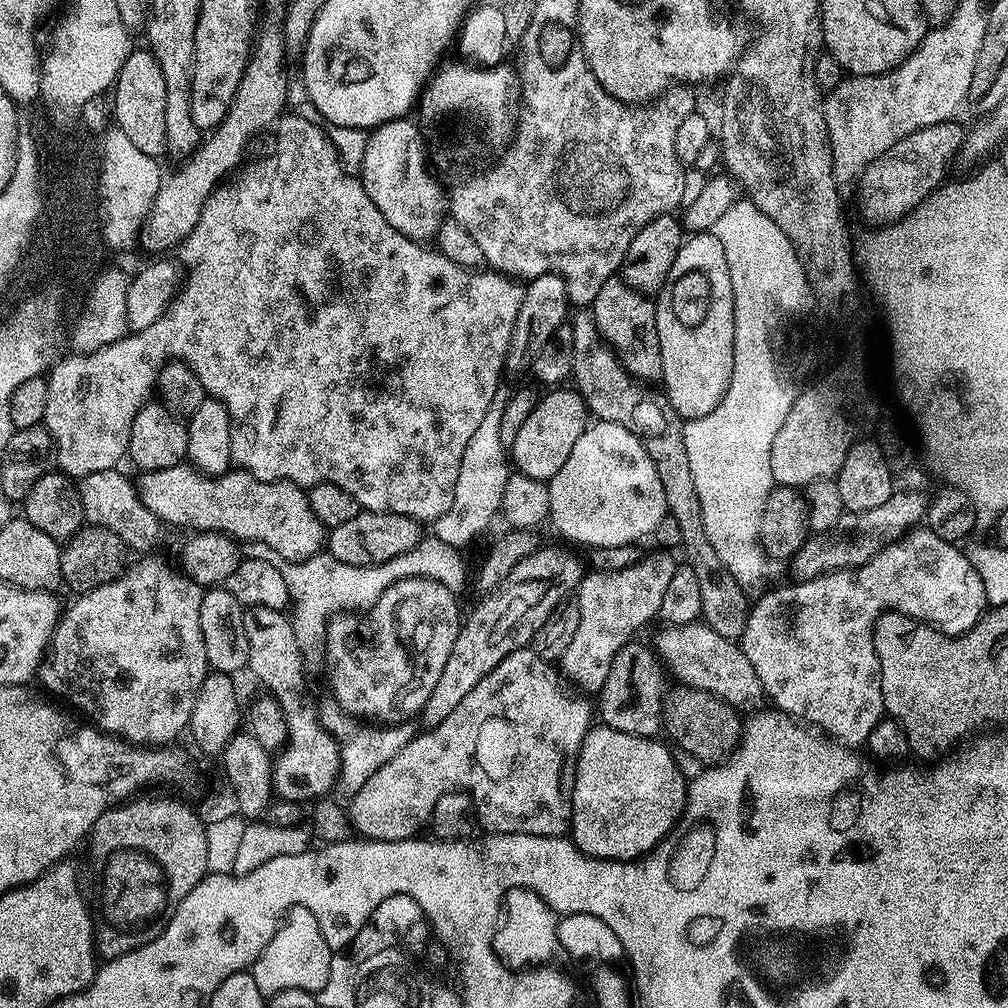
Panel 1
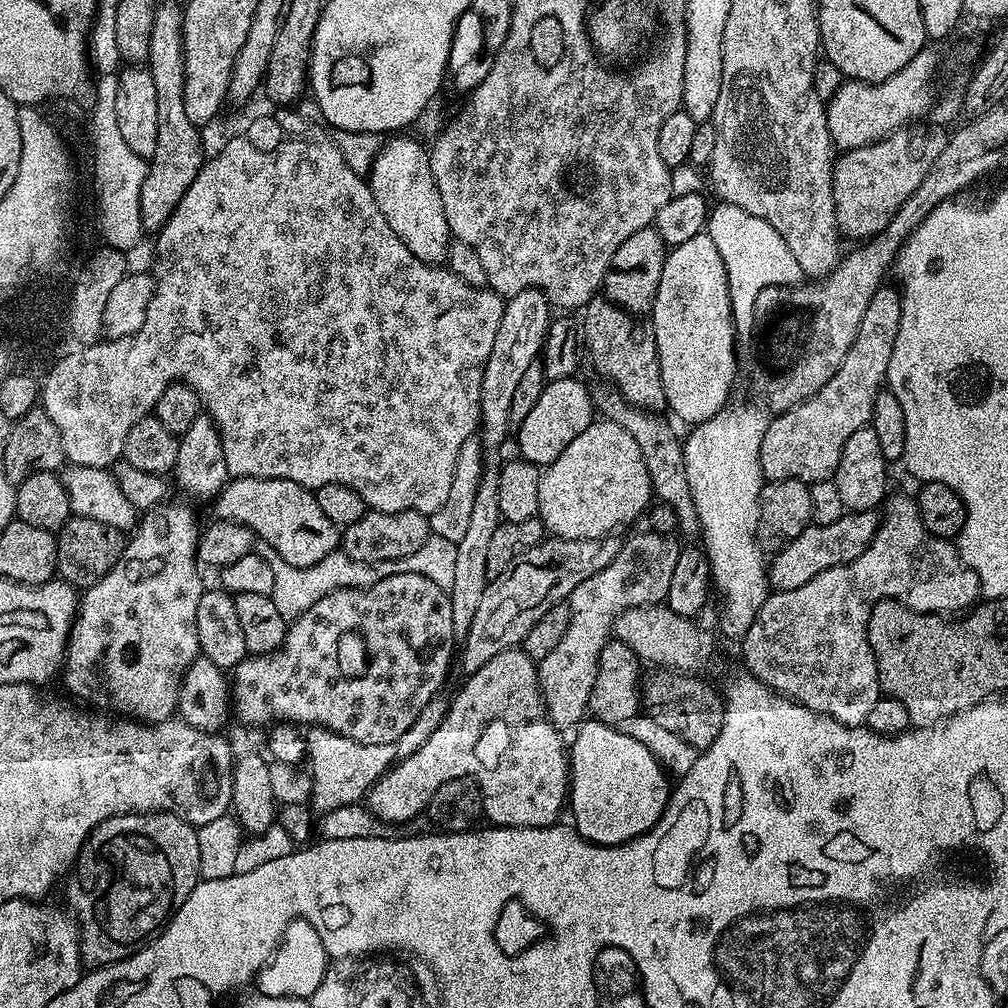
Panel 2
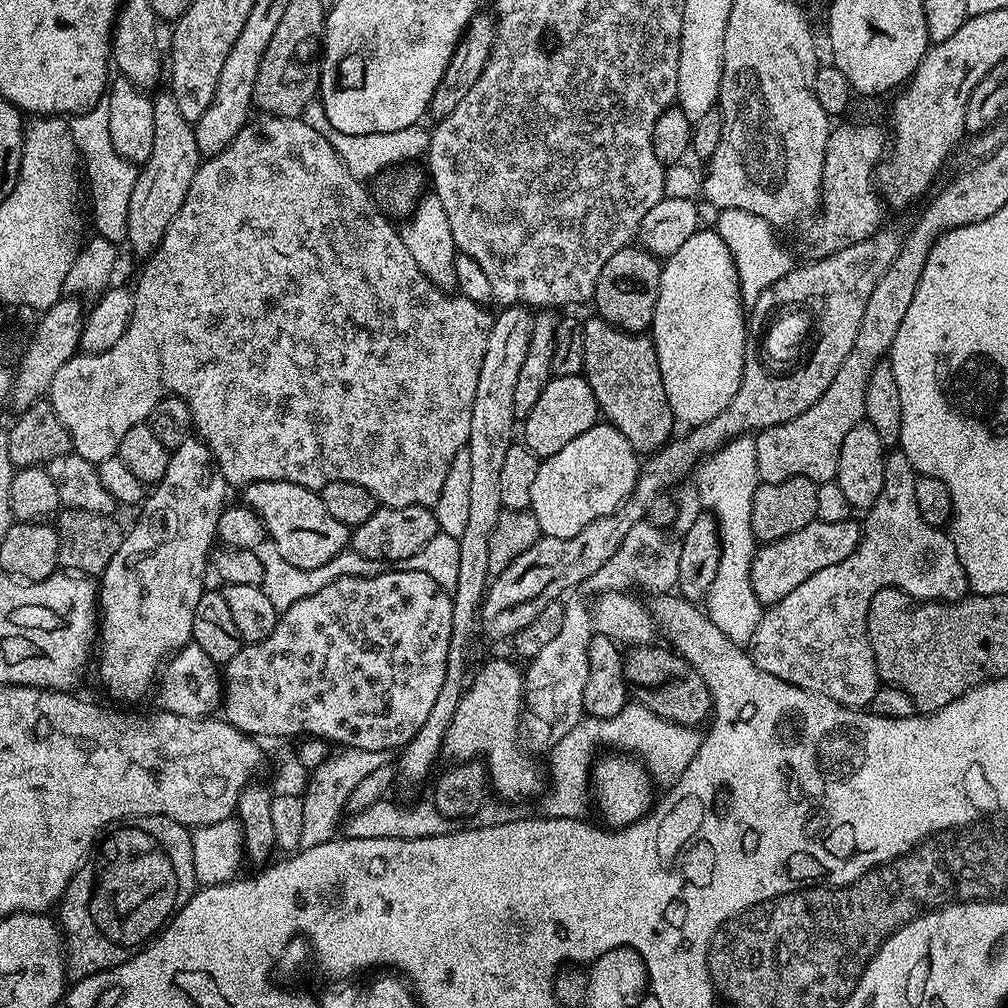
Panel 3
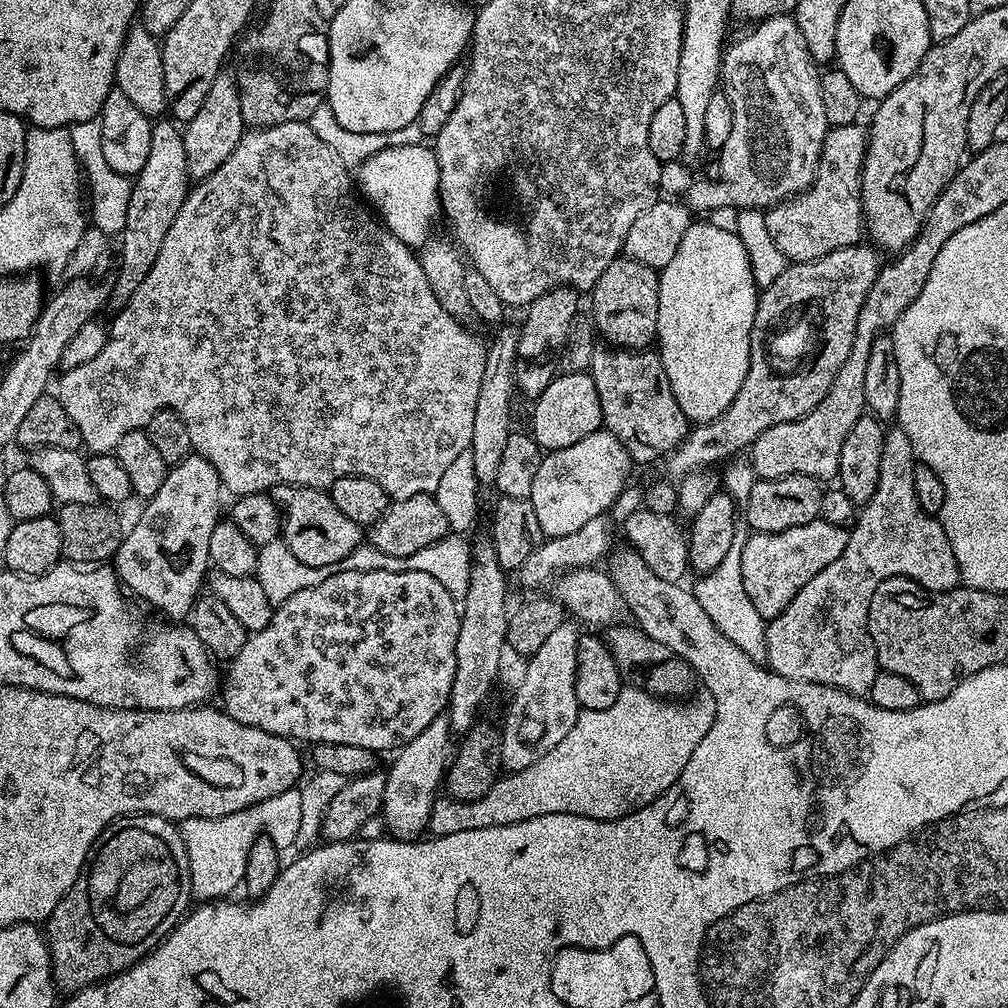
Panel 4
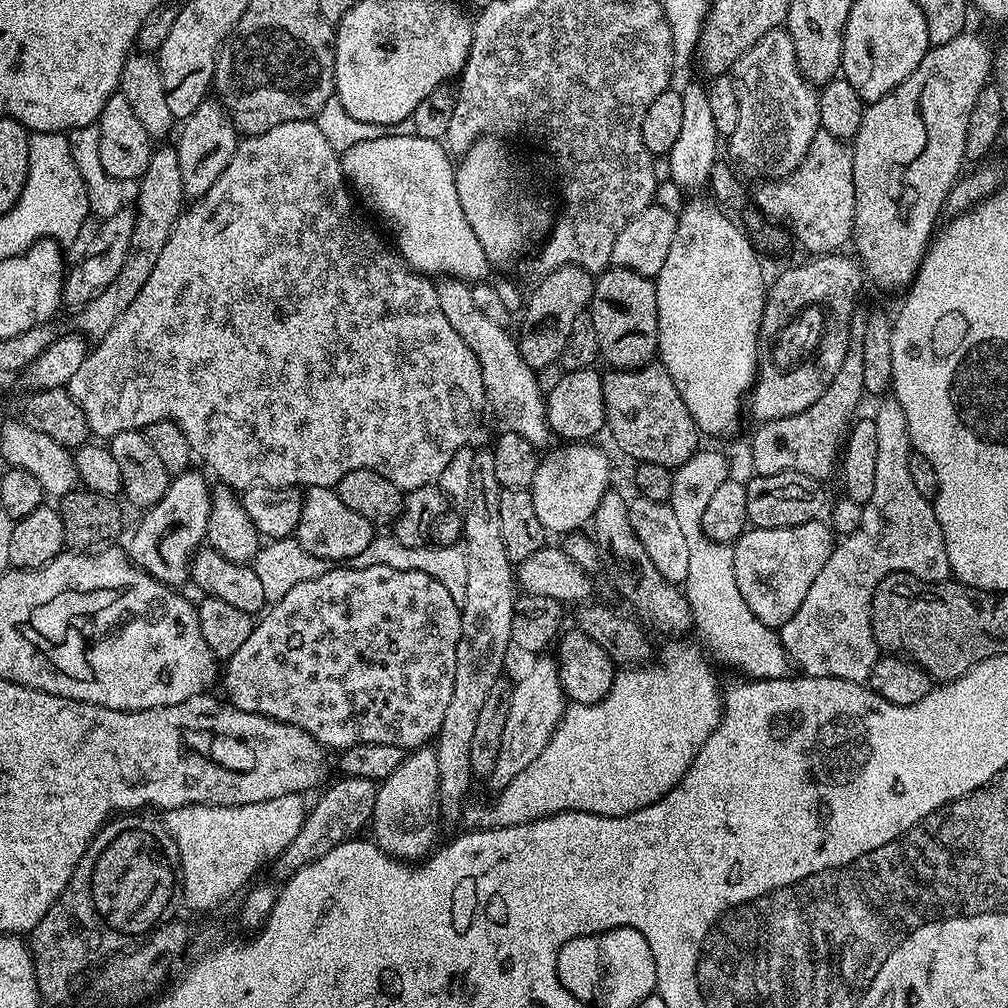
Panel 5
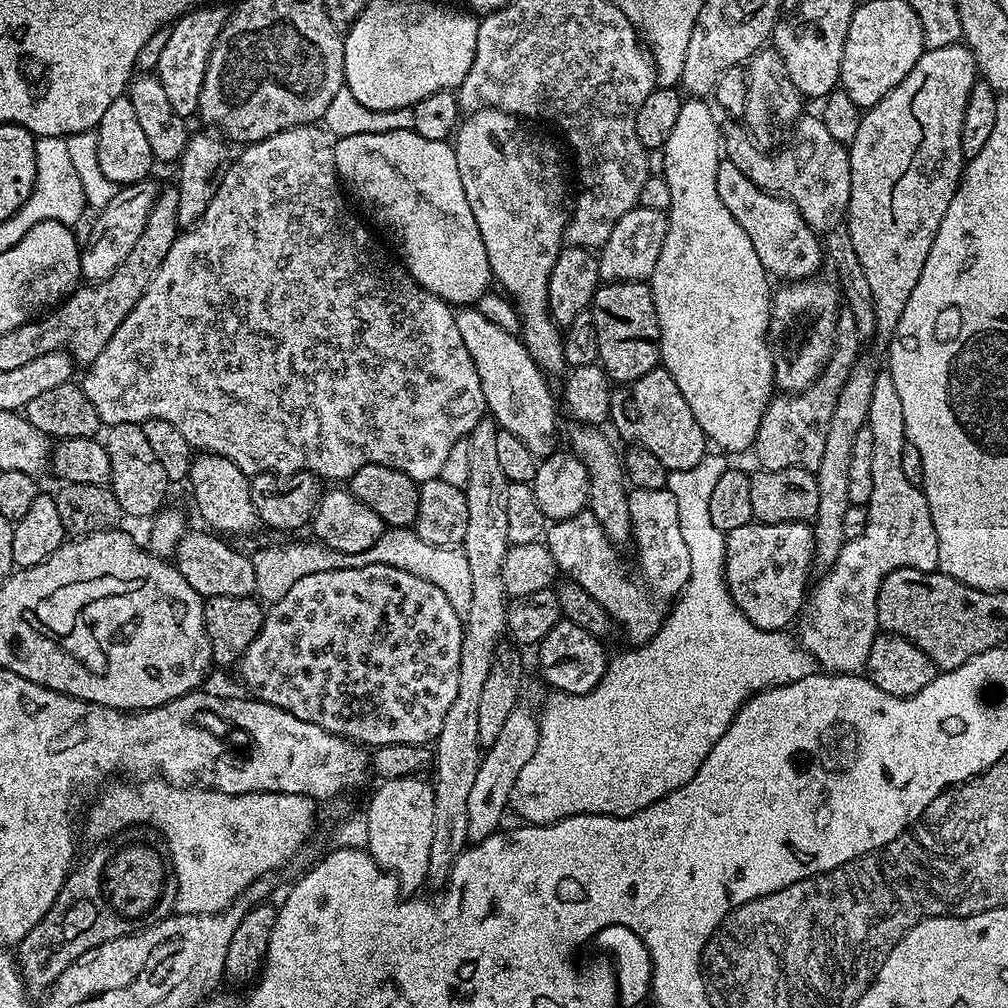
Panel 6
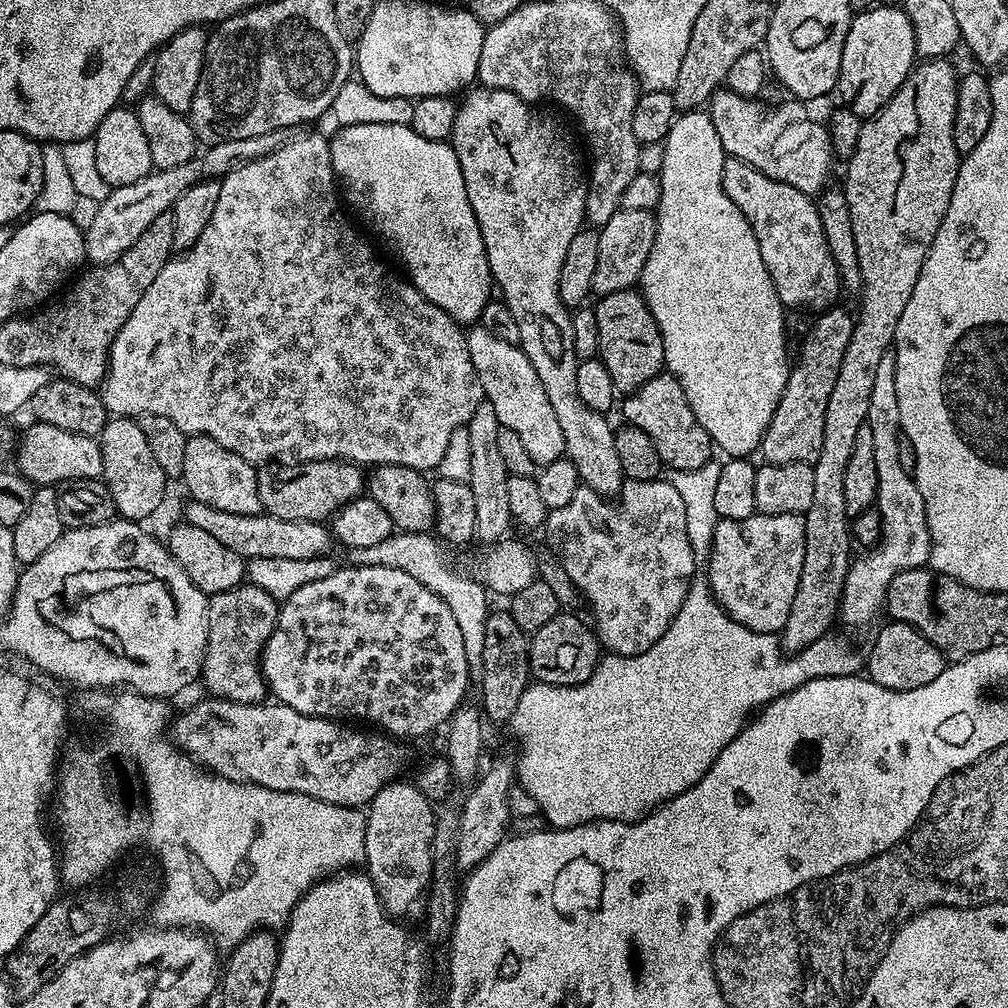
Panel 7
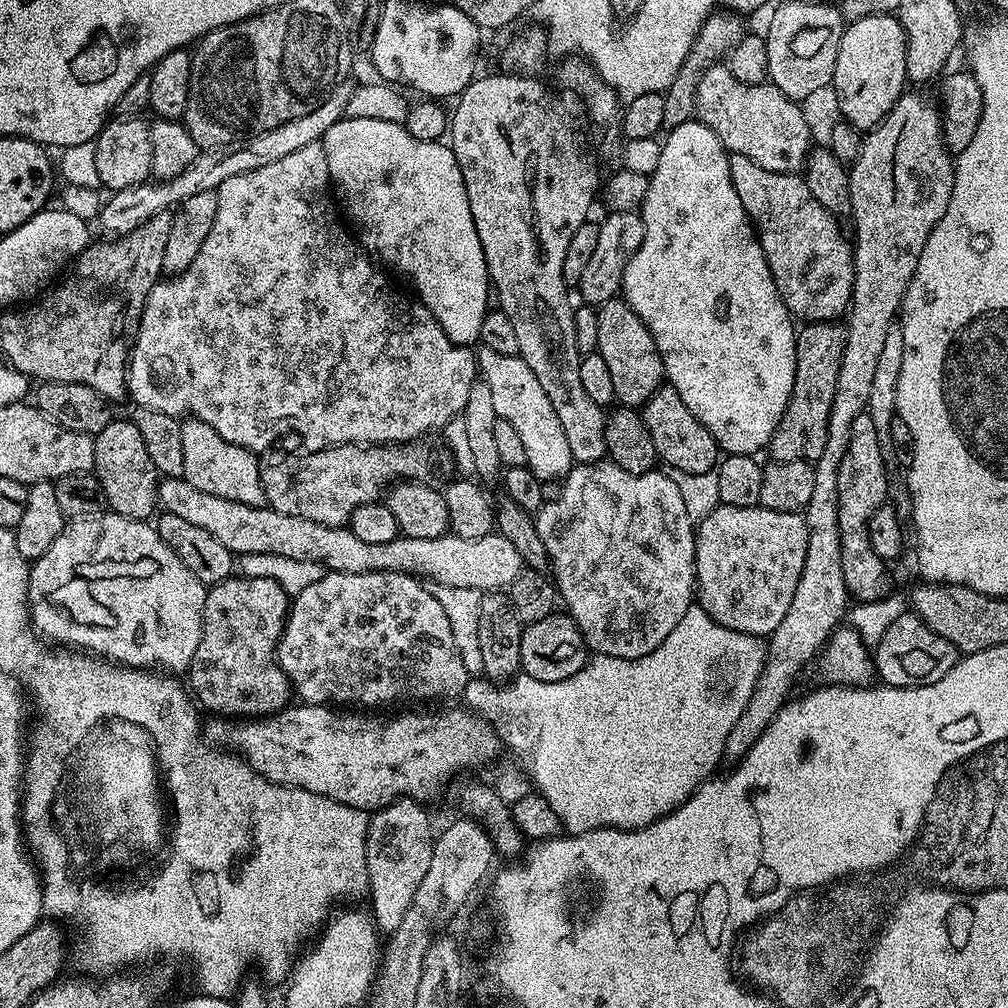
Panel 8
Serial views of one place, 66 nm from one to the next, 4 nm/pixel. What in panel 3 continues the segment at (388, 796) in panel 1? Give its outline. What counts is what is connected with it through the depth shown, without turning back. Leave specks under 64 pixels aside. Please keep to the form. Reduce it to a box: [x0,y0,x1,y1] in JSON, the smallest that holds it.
[442,660,546,802]

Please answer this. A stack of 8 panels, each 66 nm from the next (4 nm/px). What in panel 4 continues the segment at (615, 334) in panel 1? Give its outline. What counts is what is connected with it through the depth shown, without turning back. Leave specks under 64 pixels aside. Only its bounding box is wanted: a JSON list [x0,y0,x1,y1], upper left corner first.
[590,346,690,465]

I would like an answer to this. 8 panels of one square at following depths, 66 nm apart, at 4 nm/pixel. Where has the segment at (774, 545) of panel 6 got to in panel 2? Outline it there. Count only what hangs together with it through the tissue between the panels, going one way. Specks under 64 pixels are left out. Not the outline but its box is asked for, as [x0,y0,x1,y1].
[767,511,882,591]

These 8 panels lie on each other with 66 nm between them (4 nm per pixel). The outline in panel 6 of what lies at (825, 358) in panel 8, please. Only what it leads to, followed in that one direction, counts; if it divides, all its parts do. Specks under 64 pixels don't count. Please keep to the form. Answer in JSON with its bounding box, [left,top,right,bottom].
[754,306,862,472]

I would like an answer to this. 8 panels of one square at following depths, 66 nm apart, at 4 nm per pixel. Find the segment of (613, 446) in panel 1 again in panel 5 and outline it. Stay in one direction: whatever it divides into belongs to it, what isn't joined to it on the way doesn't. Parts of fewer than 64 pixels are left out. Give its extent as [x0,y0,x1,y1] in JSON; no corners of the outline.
[529,442,610,534]

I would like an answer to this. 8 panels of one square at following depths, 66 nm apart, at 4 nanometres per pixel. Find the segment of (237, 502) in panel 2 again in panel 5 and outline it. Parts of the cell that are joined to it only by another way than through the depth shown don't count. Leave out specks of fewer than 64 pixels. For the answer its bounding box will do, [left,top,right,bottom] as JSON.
[294,487,378,562]

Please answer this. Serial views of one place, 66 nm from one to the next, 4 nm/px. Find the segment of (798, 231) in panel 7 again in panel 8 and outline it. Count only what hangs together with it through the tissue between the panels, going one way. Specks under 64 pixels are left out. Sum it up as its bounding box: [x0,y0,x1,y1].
[728,152,856,322]

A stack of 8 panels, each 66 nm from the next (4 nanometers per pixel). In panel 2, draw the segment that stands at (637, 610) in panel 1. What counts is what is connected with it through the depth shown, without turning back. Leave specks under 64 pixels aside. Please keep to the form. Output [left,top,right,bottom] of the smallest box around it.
[536,531,681,730]

